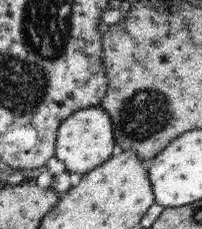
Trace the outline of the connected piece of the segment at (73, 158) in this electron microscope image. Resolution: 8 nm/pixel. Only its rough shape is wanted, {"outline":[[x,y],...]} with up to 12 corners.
{"outline":[[100,106],[59,128],[55,158],[82,175],[114,152],[115,128]]}

